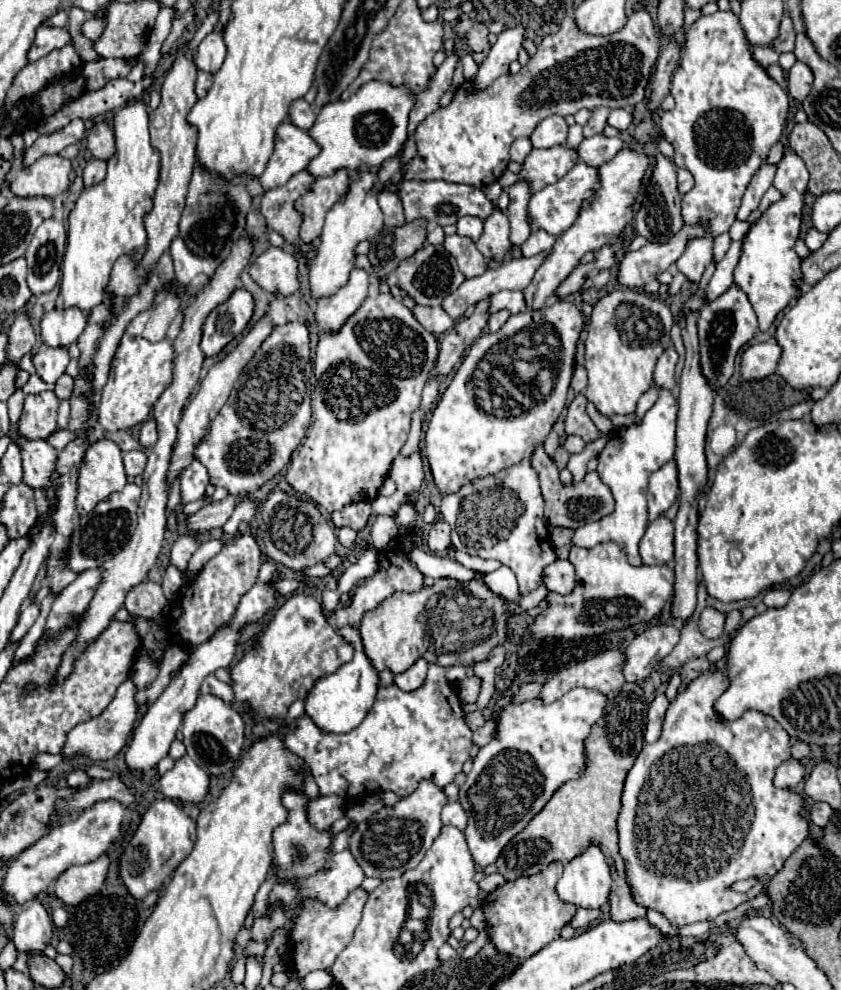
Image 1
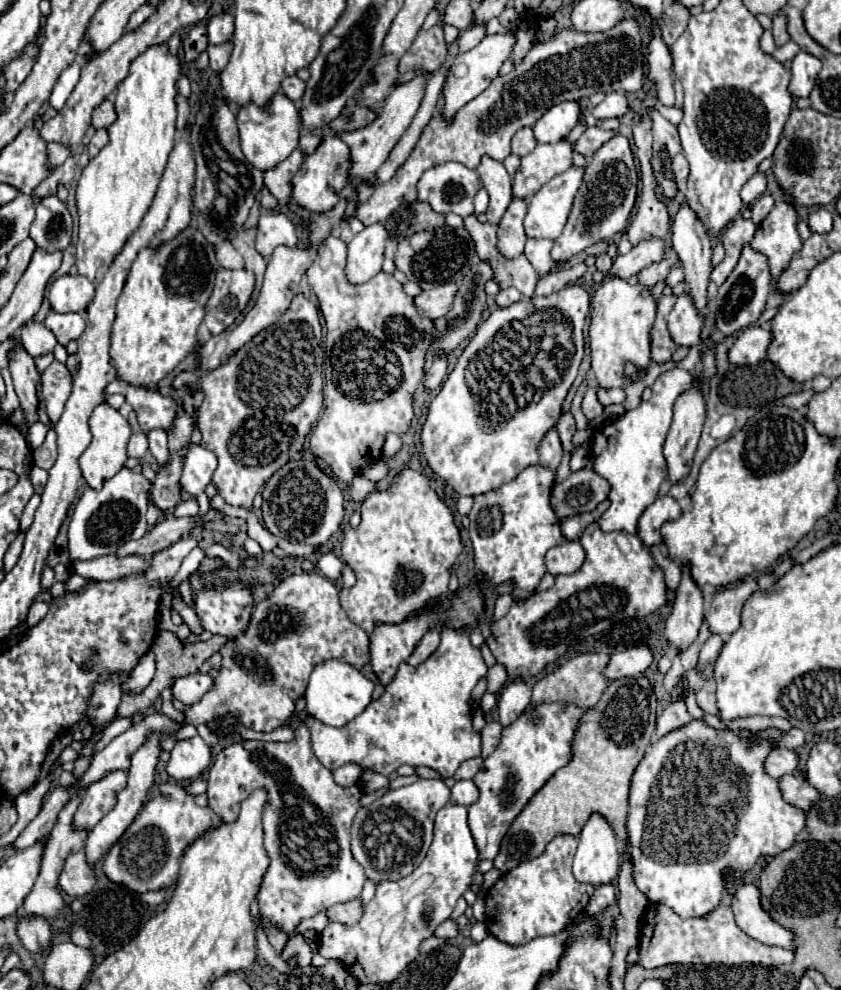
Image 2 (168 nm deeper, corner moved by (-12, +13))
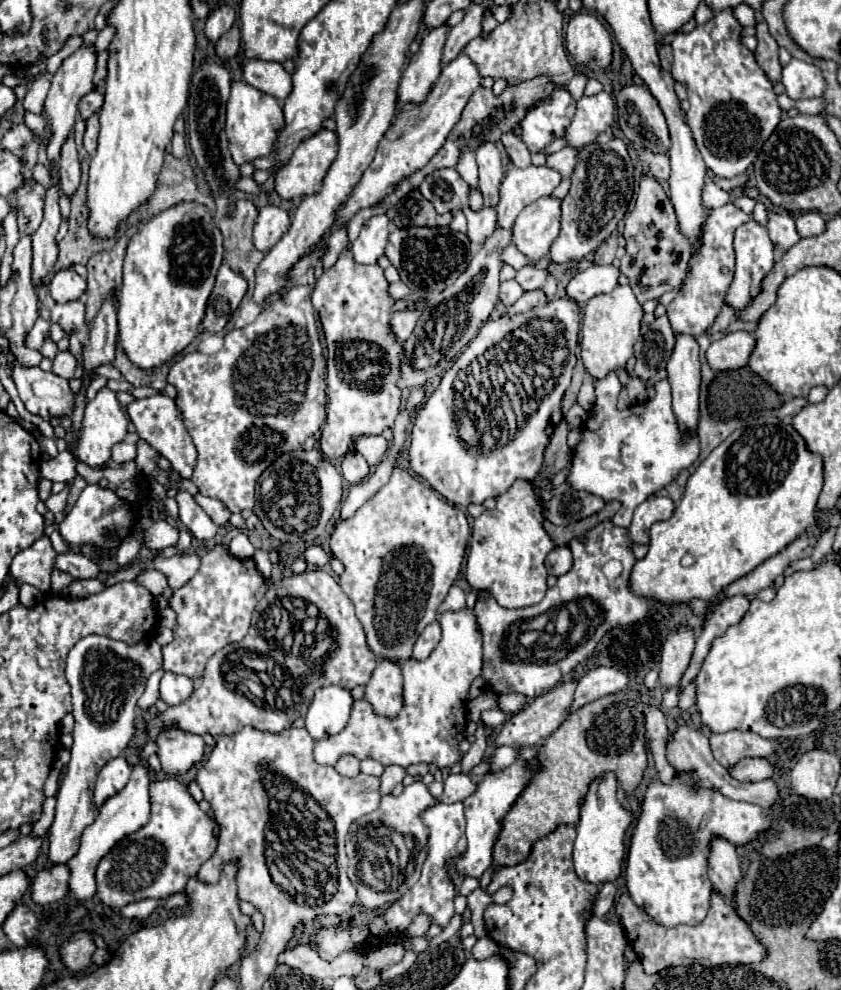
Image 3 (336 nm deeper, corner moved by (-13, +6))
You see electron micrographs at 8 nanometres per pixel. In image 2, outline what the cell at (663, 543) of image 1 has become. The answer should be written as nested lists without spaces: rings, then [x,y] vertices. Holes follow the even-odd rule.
[[[659,497],[639,519],[639,539],[649,547],[661,545],[661,525],[665,525],[665,521],[675,521],[677,517],[681,517],[679,503],[673,497]]]

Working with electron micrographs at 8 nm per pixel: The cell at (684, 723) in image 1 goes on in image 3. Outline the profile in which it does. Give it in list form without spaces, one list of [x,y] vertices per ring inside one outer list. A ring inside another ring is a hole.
[[[680,772],[672,784],[654,780],[644,794],[642,814],[628,850],[628,894],[656,924],[666,928],[700,924],[712,896],[712,884],[706,874],[710,838],[724,836],[732,844],[746,844],[766,828],[770,828],[770,818],[764,808],[698,788],[688,774]]]

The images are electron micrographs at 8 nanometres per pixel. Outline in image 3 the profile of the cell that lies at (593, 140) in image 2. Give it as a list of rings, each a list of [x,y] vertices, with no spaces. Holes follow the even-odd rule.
[[[562,148],[560,152],[550,154],[546,158],[546,164],[544,166],[558,170],[566,178],[568,174],[572,174],[572,170],[576,166],[576,154],[578,154],[578,150],[574,150],[574,148]]]

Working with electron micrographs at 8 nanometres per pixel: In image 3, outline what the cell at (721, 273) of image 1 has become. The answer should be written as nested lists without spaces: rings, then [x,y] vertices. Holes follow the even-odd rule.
[[[732,202],[724,204],[722,208],[706,212],[706,220],[702,224],[700,248],[696,248],[692,252],[688,272],[684,276],[680,292],[668,304],[668,318],[670,318],[674,332],[690,334],[690,336],[698,338],[702,332],[706,332],[714,324],[714,320],[724,304],[724,296],[728,292],[730,280],[734,276],[734,248],[732,248],[734,230],[748,220],[750,220],[750,216],[744,214],[740,208],[736,208]],[[722,268],[726,268],[728,274],[722,274]]]

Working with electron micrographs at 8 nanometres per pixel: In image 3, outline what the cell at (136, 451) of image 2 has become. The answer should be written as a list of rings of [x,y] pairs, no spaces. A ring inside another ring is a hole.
[[[126,442],[114,444],[114,448],[112,448],[112,460],[114,462],[122,464],[122,462],[128,462],[134,458],[136,458],[136,446],[134,444],[126,444]]]

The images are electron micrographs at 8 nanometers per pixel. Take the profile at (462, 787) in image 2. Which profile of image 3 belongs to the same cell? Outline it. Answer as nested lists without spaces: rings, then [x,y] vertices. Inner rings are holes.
[[[448,774],[444,778],[444,794],[440,796],[442,802],[452,804],[452,802],[462,802],[466,800],[470,794],[474,794],[476,784],[470,780],[468,774]]]

